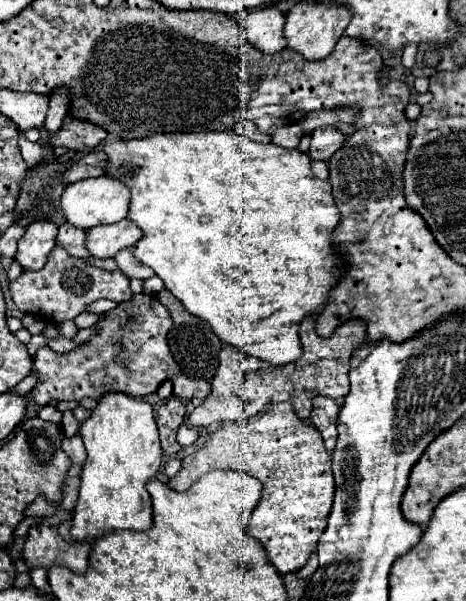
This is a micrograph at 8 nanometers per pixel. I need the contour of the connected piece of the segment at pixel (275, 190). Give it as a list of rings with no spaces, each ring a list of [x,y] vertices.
[[[235,130],[225,132],[171,132],[171,134],[153,134],[147,138],[133,138],[133,140],[121,140],[121,142],[107,142],[101,146],[103,154],[107,156],[105,176],[115,178],[123,182],[131,190],[131,204],[127,218],[137,224],[143,230],[143,238],[135,242],[129,250],[137,260],[141,260],[145,266],[153,268],[153,272],[165,282],[165,288],[189,310],[191,314],[205,318],[213,332],[227,344],[237,346],[241,352],[255,356],[259,360],[265,360],[273,366],[283,366],[289,362],[295,362],[301,352],[301,340],[299,340],[299,322],[307,314],[317,314],[321,304],[325,302],[325,296],[329,294],[329,288],[337,282],[341,274],[341,258],[333,252],[331,246],[331,230],[339,224],[339,210],[331,196],[331,186],[327,180],[319,180],[311,172],[311,160],[307,154],[299,150],[281,148],[275,144],[259,144],[253,142]]]

